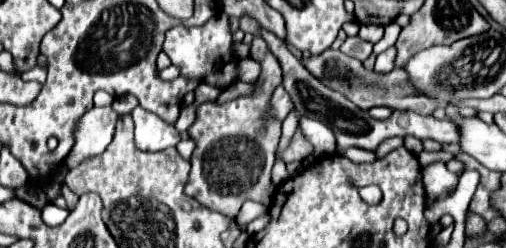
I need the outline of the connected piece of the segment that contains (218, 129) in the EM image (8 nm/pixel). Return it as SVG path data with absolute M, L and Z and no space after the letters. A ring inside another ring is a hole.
M254 37L250 57L260 63L262 71L254 87L254 95L240 95L226 103L206 101L196 107L196 121L190 125L188 135L196 143L190 157L192 169L184 193L208 209L214 209L234 219L244 201L270 205L276 185L272 183L272 165L280 141L282 121L268 115L270 97L282 83L280 63L268 53L262 37Z

